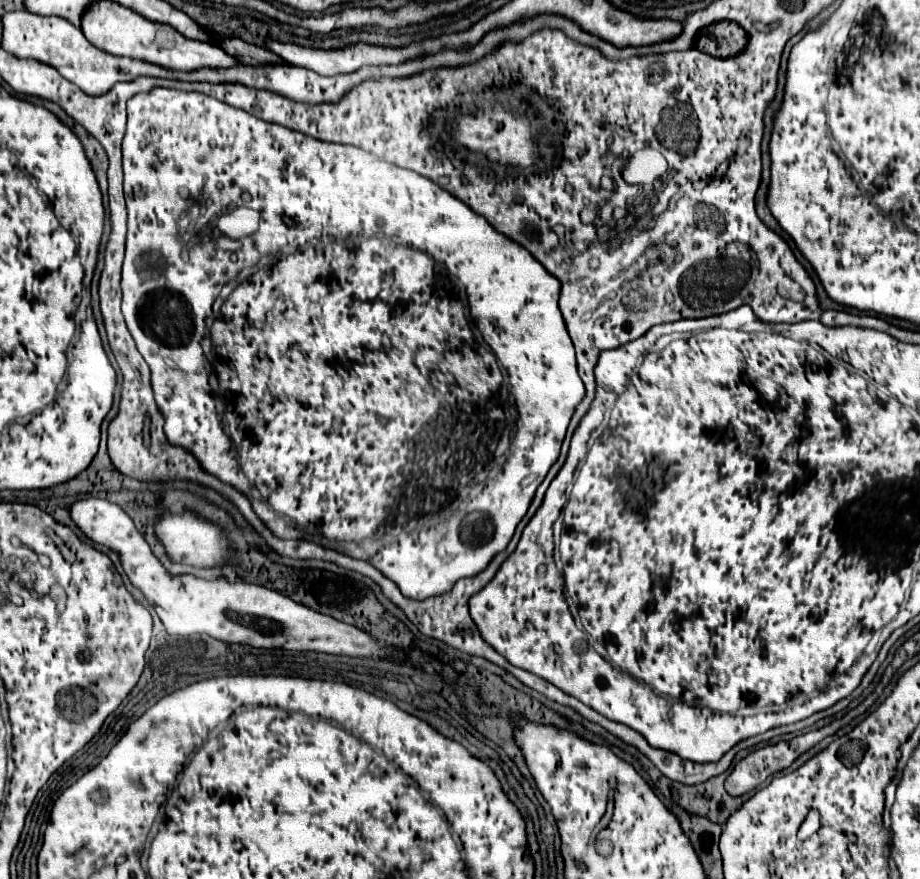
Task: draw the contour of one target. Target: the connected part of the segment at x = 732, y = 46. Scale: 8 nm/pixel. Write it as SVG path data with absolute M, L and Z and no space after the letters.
M725 20L707 26L695 38L697 50L723 58L739 54L745 44L747 44L747 34L743 32L743 28L737 26L735 22L725 22Z

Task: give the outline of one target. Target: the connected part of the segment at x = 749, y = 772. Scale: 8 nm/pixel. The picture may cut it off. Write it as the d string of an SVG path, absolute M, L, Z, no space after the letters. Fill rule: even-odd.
M813 730L789 742L777 742L773 746L765 746L747 754L735 764L733 772L727 776L725 790L731 796L743 796L755 790L761 782L765 782L775 772L789 768L795 762L795 758L799 758L803 752L815 746L821 738L825 738L825 734L821 730Z

